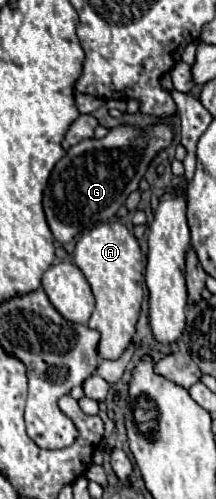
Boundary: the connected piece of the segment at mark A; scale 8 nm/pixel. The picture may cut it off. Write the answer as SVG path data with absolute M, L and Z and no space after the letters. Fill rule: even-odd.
M116 221L84 231L76 243L72 257L78 269L88 279L96 297L96 307L88 321L88 327L100 333L100 341L96 347L98 357L114 361L130 347L136 333L136 321L140 317L140 305L144 297L142 285L146 257L142 255L136 237L122 223Z

